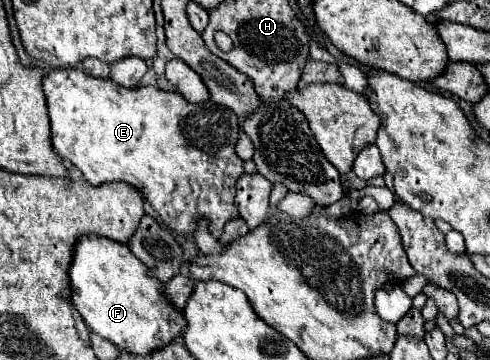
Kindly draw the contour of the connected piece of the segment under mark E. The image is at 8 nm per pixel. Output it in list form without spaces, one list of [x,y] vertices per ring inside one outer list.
[[[56,68],[44,76],[44,94],[48,102],[48,116],[52,122],[52,144],[56,154],[68,158],[82,176],[98,186],[104,182],[126,182],[142,194],[142,198],[158,212],[164,226],[194,238],[198,222],[208,220],[210,234],[218,240],[226,222],[240,218],[234,206],[234,186],[242,176],[242,160],[238,164],[236,142],[240,122],[238,116],[220,104],[200,102],[190,104],[180,92],[164,92],[154,86],[140,86],[134,90],[114,84],[114,80],[92,78],[78,68]]]

